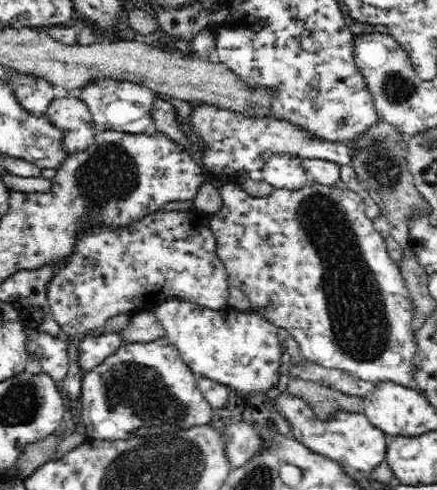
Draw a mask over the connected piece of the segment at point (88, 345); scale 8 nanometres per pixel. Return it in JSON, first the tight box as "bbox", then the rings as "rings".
{"bbox":[78,332,125,373],"rings":[[[119,332],[84,336],[78,345],[79,369],[87,373],[96,365],[103,363],[112,354],[115,354],[125,344]]]}

